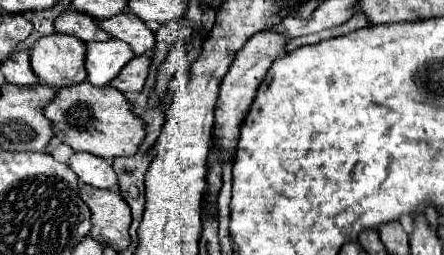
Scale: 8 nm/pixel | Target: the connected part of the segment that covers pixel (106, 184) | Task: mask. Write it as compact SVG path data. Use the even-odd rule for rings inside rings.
M86 151L72 153L68 159L70 169L78 175L78 179L86 185L98 187L98 189L114 189L116 187L116 173L110 167L110 163L102 157L90 155Z

